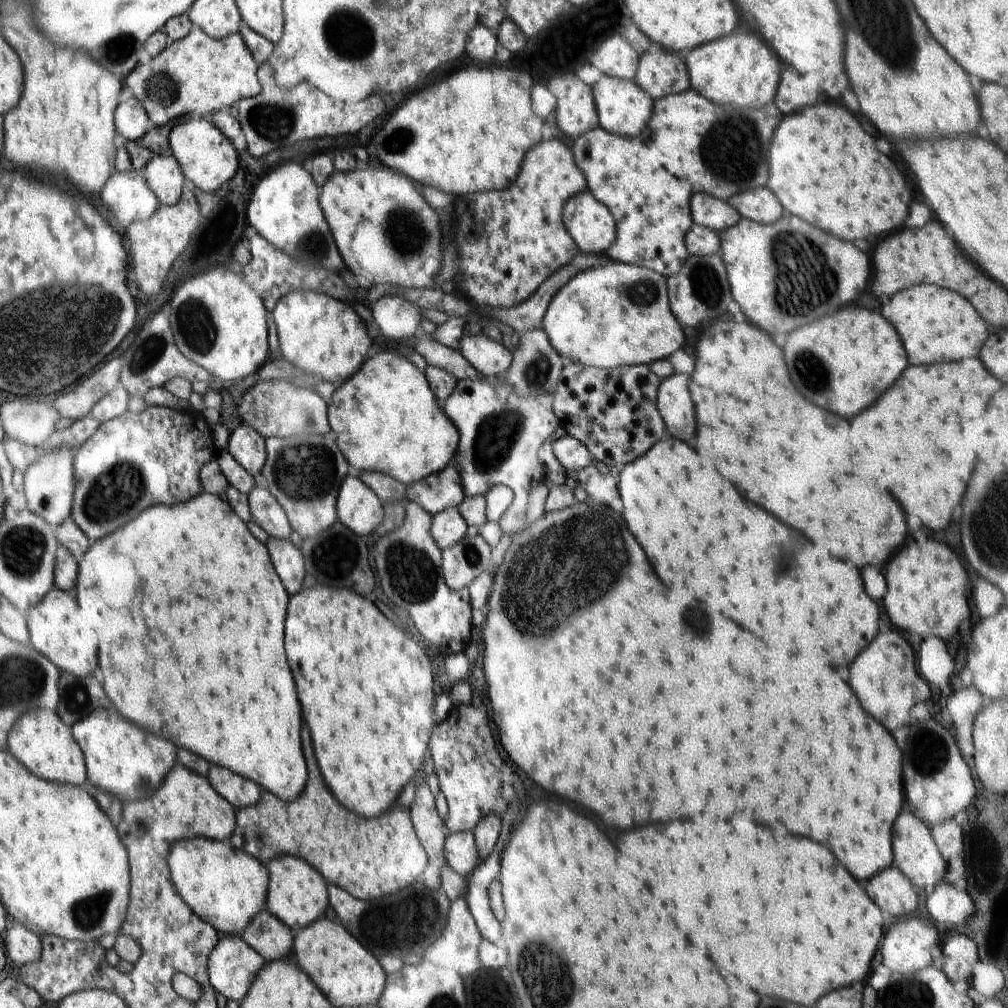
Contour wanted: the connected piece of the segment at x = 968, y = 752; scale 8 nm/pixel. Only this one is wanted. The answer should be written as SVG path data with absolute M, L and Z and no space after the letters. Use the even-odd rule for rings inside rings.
M972 684L960 688L948 698L948 714L952 718L954 736L960 754L970 768L974 768L975 750L972 748L972 729L977 712L984 706L980 691Z

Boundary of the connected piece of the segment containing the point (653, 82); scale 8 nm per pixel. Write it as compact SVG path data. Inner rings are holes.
M666 50L639 55L634 81L654 100L691 88L683 55Z

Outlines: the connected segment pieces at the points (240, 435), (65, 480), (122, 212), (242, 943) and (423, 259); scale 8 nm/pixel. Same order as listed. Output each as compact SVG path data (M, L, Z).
M244 422L230 433L226 449L234 460L252 476L262 474L267 455L265 438Z
M67 449L51 451L39 457L23 474L24 494L26 494L27 509L36 516L42 517L48 524L61 524L72 515L73 494L75 481L73 480L74 453Z
M134 168L130 172L118 173L111 177L100 192L100 200L108 210L112 224L123 231L133 222L148 220L160 205L154 192L148 188L142 171Z
M220 935L218 944L208 955L207 973L210 984L216 992L226 996L227 1000L234 1000L239 1004L244 1000L257 972L266 964L262 958L241 936Z
M372 166L368 168L358 168L350 172L335 171L330 178L320 187L320 206L322 207L326 222L328 222L333 239L337 244L337 249L345 262L346 268L352 275L356 276L358 280L361 280L365 285L374 286L376 284L393 284L394 288L404 287L405 289L413 288L428 288L435 283L435 277L441 269L442 264L442 234L441 222L439 214L423 199L423 194L418 186L416 186L412 179L400 175L399 172L393 171L388 167L383 170L376 170Z

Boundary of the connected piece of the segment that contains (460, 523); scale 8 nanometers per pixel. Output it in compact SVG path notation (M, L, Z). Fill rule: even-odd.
M457 507L445 508L433 516L430 534L436 546L444 551L462 540L468 527Z

